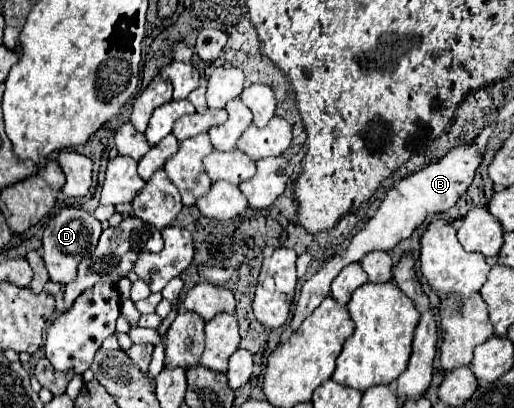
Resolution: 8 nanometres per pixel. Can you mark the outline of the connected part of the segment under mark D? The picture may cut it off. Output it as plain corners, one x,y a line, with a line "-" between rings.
62,208
48,224
42,236
42,258
46,262
46,268
50,272
52,282
62,282
68,284
76,278
76,268
82,262
84,254
88,252
90,246
98,244
100,238
100,222
88,214
84,208

